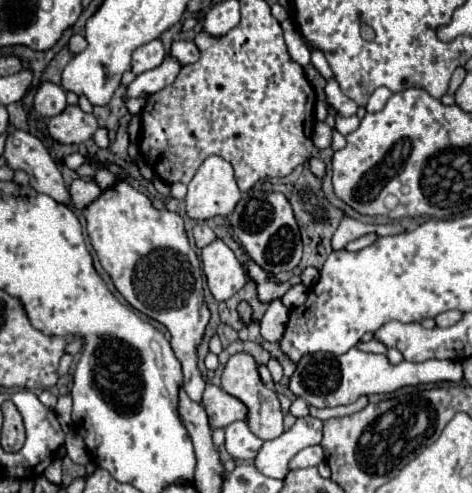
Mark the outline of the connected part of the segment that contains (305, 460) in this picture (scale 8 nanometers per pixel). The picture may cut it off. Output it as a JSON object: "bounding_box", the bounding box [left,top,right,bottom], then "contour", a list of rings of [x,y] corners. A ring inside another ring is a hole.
{"bounding_box":[289,446,323,470],"contour":[[[311,446],[311,448],[303,448],[301,452],[297,452],[291,458],[289,468],[291,470],[295,470],[295,468],[309,468],[309,466],[317,466],[321,460],[323,460],[321,446]]]}

